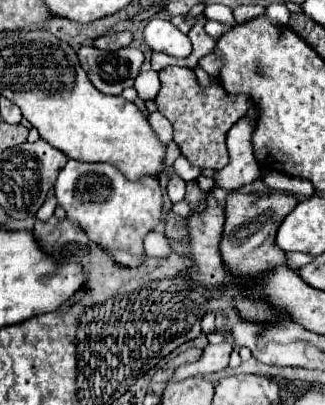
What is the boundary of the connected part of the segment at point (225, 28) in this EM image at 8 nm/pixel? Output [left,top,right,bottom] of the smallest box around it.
[205,21,237,39]

